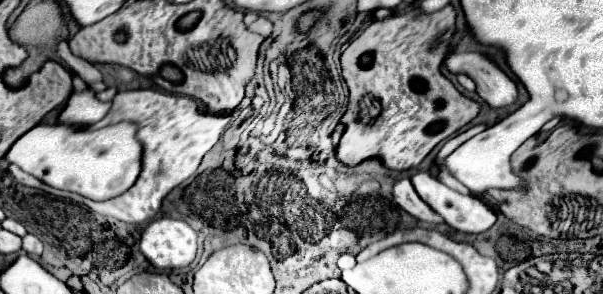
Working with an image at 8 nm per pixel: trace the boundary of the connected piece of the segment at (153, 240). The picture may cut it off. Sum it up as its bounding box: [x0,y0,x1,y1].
[139,216,197,270]

